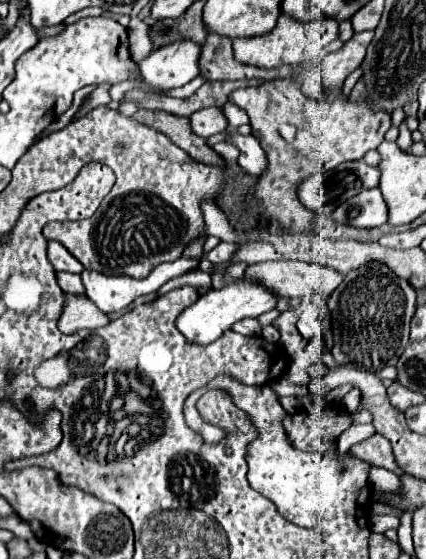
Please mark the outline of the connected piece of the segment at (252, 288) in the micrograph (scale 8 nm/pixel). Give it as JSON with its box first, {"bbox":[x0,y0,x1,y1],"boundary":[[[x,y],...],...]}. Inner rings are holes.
{"bbox":[176,278,278,344],"boundary":[[[238,278],[220,290],[210,290],[204,296],[200,296],[200,300],[196,304],[186,308],[178,316],[176,326],[190,342],[210,344],[210,342],[218,340],[226,330],[230,330],[234,322],[244,320],[244,318],[256,318],[268,310],[274,310],[276,304],[278,304],[278,296],[274,296],[274,292],[270,292],[270,288],[256,284],[256,280]]]}

